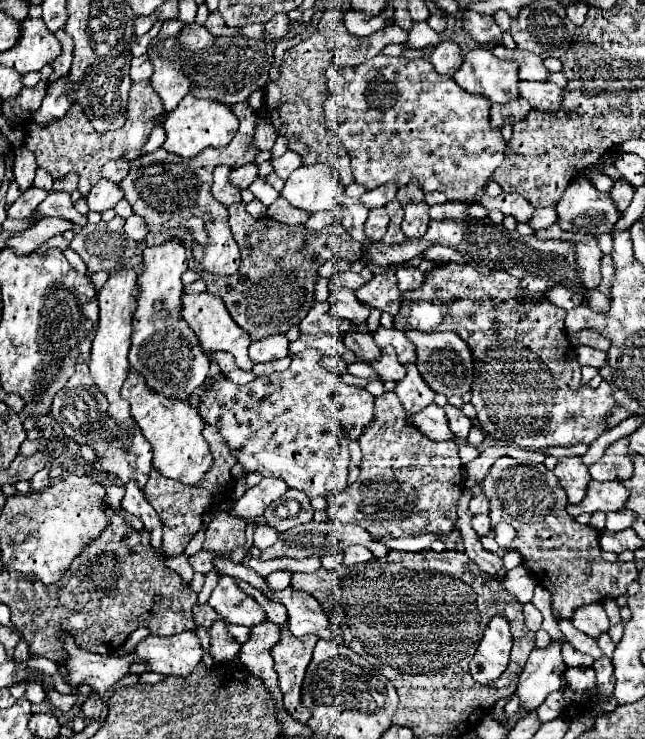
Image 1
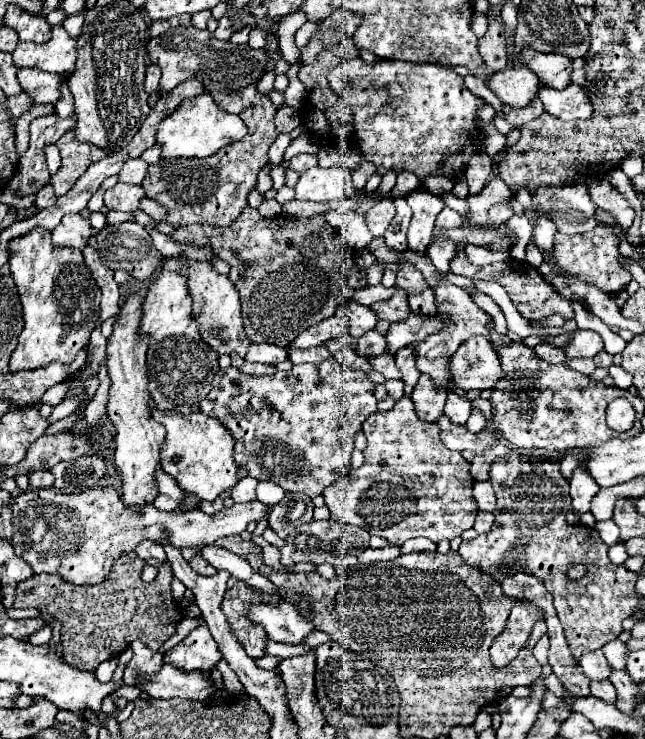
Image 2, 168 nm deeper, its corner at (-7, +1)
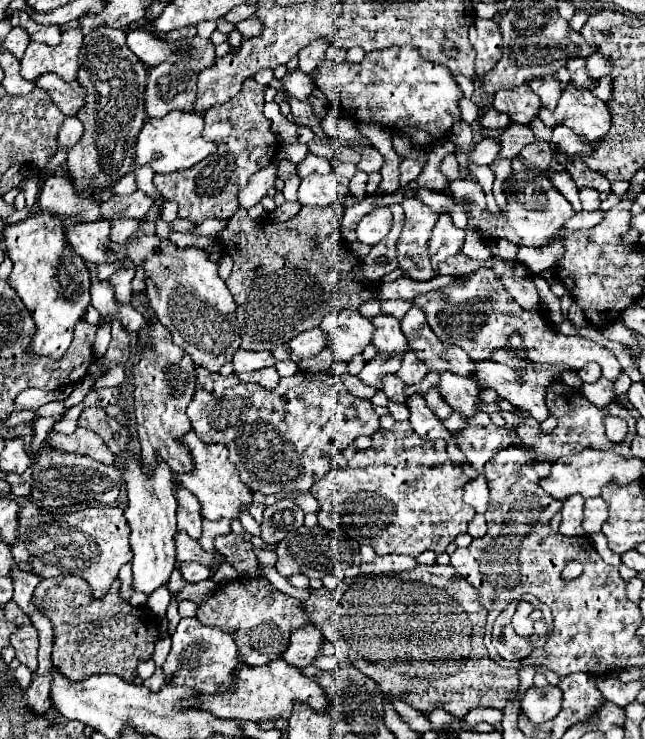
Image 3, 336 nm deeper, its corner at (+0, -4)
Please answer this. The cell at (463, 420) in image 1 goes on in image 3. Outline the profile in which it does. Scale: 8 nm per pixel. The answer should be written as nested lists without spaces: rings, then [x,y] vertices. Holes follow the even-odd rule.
[[[431,386],[427,392],[425,392],[425,402],[427,406],[437,414],[439,420],[445,420],[449,414],[451,414],[451,406],[441,398],[441,392],[437,386]]]

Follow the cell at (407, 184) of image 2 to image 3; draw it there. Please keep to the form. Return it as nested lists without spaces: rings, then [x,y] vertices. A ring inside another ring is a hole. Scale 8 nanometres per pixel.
[[[405,158],[399,170],[401,170],[401,186],[407,186],[411,180],[415,180],[421,174],[423,166],[415,158]]]

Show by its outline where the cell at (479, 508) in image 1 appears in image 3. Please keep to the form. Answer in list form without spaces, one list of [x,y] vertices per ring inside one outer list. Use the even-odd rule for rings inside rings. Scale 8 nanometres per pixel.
[[[477,476],[467,482],[467,486],[463,488],[463,500],[471,504],[477,514],[485,514],[489,506],[489,490],[487,490],[485,476]]]

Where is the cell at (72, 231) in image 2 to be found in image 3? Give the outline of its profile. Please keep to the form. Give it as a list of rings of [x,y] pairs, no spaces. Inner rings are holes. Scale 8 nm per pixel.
[[[99,220],[99,222],[81,222],[75,226],[67,226],[67,240],[71,248],[85,260],[103,264],[107,262],[107,252],[111,250],[111,222]]]

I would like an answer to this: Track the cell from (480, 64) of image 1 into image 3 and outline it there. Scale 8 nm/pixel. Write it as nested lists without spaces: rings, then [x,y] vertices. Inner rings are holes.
[[[523,84],[513,90],[499,90],[493,98],[493,106],[495,110],[505,112],[515,124],[529,124],[543,104],[539,96]]]

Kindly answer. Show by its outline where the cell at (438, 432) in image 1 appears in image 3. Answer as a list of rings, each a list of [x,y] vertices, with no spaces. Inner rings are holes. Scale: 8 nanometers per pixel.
[[[489,424],[485,428],[467,428],[461,432],[459,438],[455,438],[471,466],[483,474],[483,466],[503,448],[517,442],[517,434],[513,434],[507,428],[497,428],[495,424]]]

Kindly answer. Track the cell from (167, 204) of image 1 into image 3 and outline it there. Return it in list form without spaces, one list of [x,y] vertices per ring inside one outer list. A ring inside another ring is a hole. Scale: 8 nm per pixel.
[[[247,78],[235,98],[205,112],[205,132],[217,134],[217,152],[189,170],[181,170],[177,174],[155,174],[153,182],[157,190],[167,200],[179,204],[179,218],[189,218],[195,224],[201,224],[207,218],[231,218],[237,212],[237,192],[247,186],[251,174],[275,160],[279,142],[271,132],[271,120],[263,114],[263,96],[265,86]]]

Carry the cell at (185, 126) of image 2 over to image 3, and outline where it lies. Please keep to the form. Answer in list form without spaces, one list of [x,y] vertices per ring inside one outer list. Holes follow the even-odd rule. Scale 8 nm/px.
[[[179,110],[169,112],[165,118],[149,118],[137,136],[135,148],[135,164],[137,166],[151,166],[159,174],[171,174],[177,170],[185,170],[195,166],[211,152],[217,150],[215,142],[207,142],[201,136],[203,132],[203,118],[195,114],[185,114]]]

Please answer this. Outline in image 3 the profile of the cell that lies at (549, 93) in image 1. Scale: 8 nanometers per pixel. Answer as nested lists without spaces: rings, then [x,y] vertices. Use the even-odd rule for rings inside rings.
[[[563,90],[553,110],[541,108],[539,118],[545,126],[555,128],[559,124],[569,126],[585,142],[605,138],[611,126],[611,114],[607,104],[595,98],[589,90]]]

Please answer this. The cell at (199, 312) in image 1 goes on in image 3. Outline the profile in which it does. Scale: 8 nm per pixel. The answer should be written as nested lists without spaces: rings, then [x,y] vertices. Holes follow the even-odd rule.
[[[143,236],[133,244],[127,244],[127,260],[145,270],[147,290],[155,318],[169,328],[173,342],[183,348],[197,366],[205,366],[211,372],[231,362],[241,338],[235,322],[235,302],[217,274],[217,264],[209,260],[209,254],[199,248],[177,248],[167,238]]]

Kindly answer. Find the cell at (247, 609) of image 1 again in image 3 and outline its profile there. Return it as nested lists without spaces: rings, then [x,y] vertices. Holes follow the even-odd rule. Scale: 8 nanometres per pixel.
[[[305,626],[293,632],[289,650],[285,650],[283,658],[289,666],[295,668],[311,666],[313,660],[321,656],[321,644],[323,644],[323,634],[315,626]]]

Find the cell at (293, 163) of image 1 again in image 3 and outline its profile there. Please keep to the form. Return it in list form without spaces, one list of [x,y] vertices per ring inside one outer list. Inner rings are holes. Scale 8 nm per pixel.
[[[309,154],[303,162],[297,164],[297,174],[299,174],[301,178],[305,178],[305,176],[309,176],[309,174],[313,174],[313,172],[317,172],[317,174],[329,174],[329,172],[333,172],[333,170],[335,170],[335,168],[333,168],[331,162],[327,162],[325,158],[313,156],[313,154]]]

